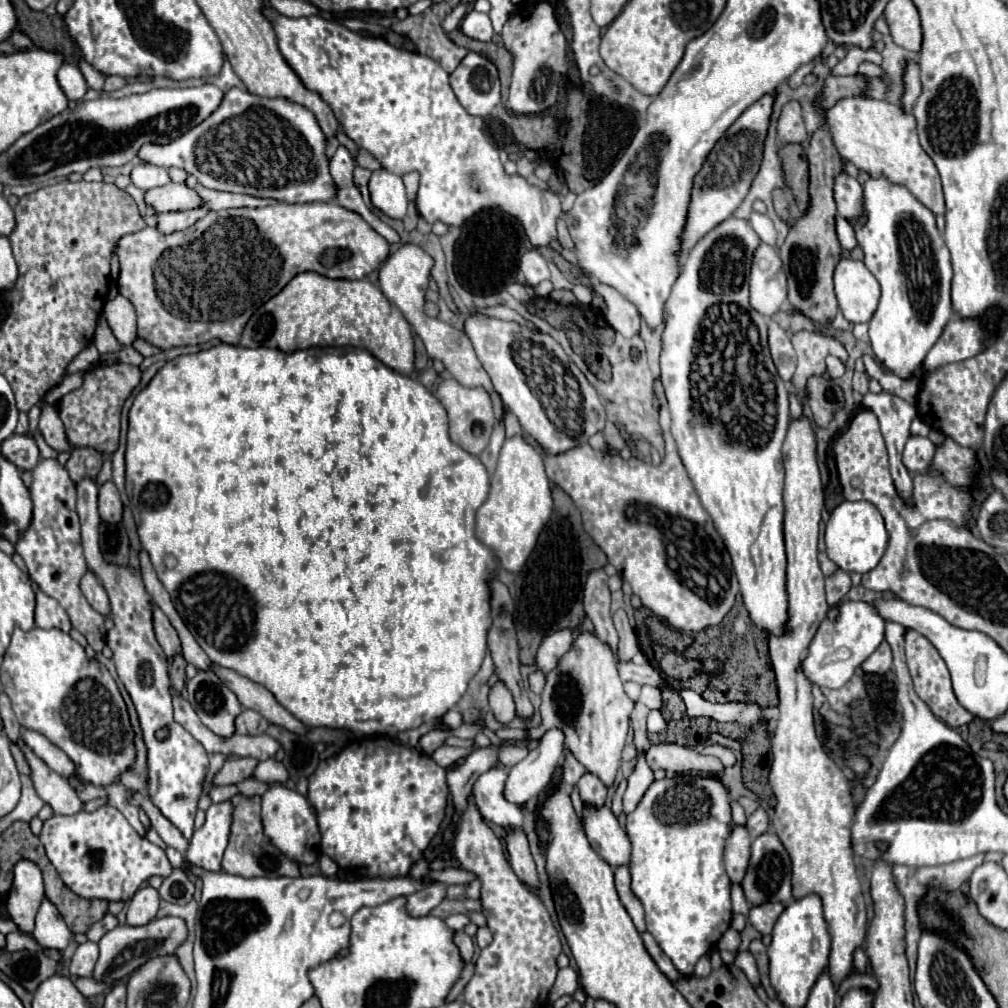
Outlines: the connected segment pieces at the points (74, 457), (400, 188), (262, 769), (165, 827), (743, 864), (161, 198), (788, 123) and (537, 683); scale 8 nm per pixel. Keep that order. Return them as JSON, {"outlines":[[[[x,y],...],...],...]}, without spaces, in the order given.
{"outlines":[[[[73,448],[69,460],[65,462],[65,470],[73,482],[79,482],[83,476],[95,478],[101,470],[103,454],[93,448]]],[[[375,170],[369,180],[369,194],[375,208],[385,216],[401,220],[407,212],[407,196],[403,180],[387,170]]],[[[267,760],[267,762],[259,762],[255,772],[253,772],[253,778],[259,780],[259,782],[265,782],[265,784],[273,784],[273,782],[287,782],[289,774],[285,770],[285,766],[277,760]]],[[[135,792],[133,798],[131,798],[131,802],[133,802],[135,806],[143,806],[143,808],[145,808],[145,812],[147,812],[147,816],[149,816],[149,820],[151,820],[151,828],[163,838],[163,842],[165,842],[167,846],[173,846],[173,848],[179,850],[179,852],[187,852],[189,840],[151,804],[151,800],[147,800],[147,794]]],[[[735,826],[725,846],[725,868],[731,882],[741,884],[751,856],[751,838],[743,826]]],[[[169,182],[159,188],[151,188],[145,192],[145,202],[153,206],[157,212],[171,212],[171,210],[191,210],[203,206],[203,198],[197,196],[187,184]]],[[[797,100],[787,102],[781,110],[781,116],[777,120],[777,134],[781,144],[801,144],[807,140],[803,116],[801,116],[801,104]]],[[[535,670],[535,672],[529,674],[529,688],[531,688],[535,694],[543,692],[543,684],[545,684],[545,674],[543,674],[541,670]]]]}

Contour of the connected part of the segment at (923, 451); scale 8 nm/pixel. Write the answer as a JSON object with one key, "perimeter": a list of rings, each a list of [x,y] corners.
{"perimeter":[[[911,436],[903,450],[903,464],[909,472],[925,472],[935,456],[935,444],[923,436]]]}

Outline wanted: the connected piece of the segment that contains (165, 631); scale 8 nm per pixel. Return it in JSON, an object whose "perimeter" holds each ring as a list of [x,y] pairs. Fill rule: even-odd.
{"perimeter":[[[151,602],[151,604],[153,604],[153,630],[155,630],[159,646],[163,648],[163,652],[167,656],[173,656],[173,654],[181,652],[181,642],[179,642],[179,636],[177,636],[175,628],[167,620],[167,616],[161,612],[161,608],[155,602]]]}

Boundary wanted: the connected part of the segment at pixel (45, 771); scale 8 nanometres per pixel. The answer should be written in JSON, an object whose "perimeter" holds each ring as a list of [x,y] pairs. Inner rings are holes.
{"perimeter":[[[23,744],[21,750],[31,768],[31,780],[37,794],[45,804],[53,808],[55,814],[75,814],[83,810],[83,802],[63,776],[53,772],[41,758],[37,758],[29,746]]]}

